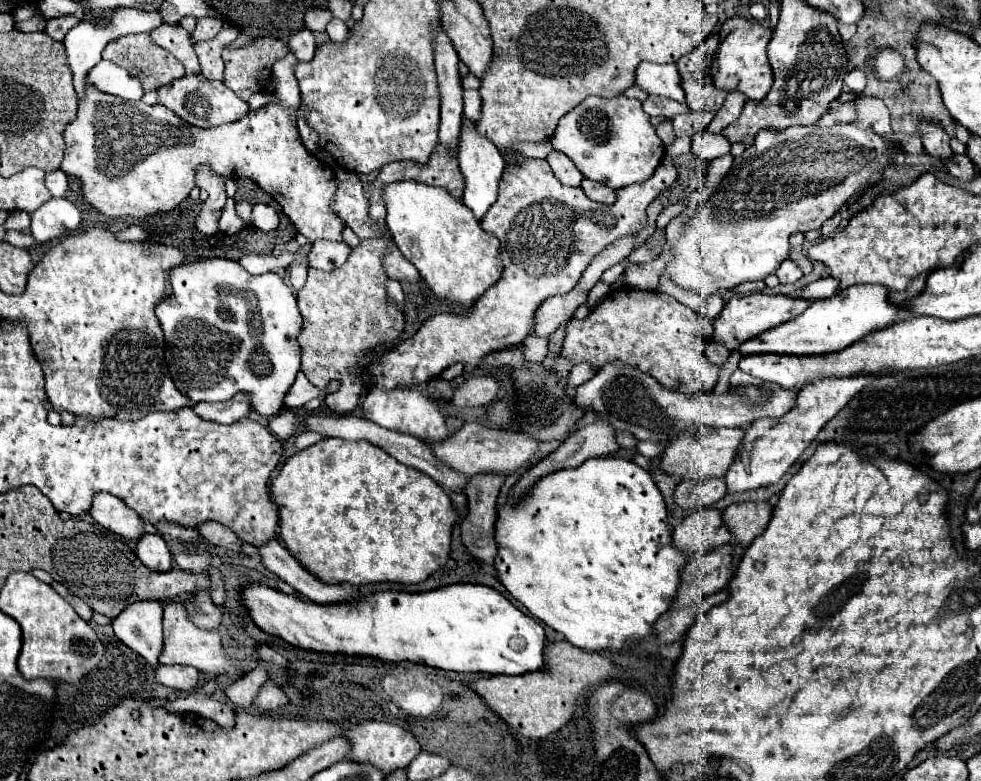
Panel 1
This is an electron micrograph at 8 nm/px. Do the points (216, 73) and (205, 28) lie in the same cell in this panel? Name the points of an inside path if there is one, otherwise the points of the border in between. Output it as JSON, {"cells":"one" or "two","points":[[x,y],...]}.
{"cells":"two","points":[[197,40],[214,39],[214,37],[216,37],[216,35],[218,35],[218,33],[223,29],[223,24],[225,22]]}

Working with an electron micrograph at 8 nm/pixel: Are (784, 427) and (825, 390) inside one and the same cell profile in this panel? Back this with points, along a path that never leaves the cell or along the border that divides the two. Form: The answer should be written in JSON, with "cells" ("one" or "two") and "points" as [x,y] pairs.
{"cells":"one","points":[[789,430],[793,422],[818,412]]}

